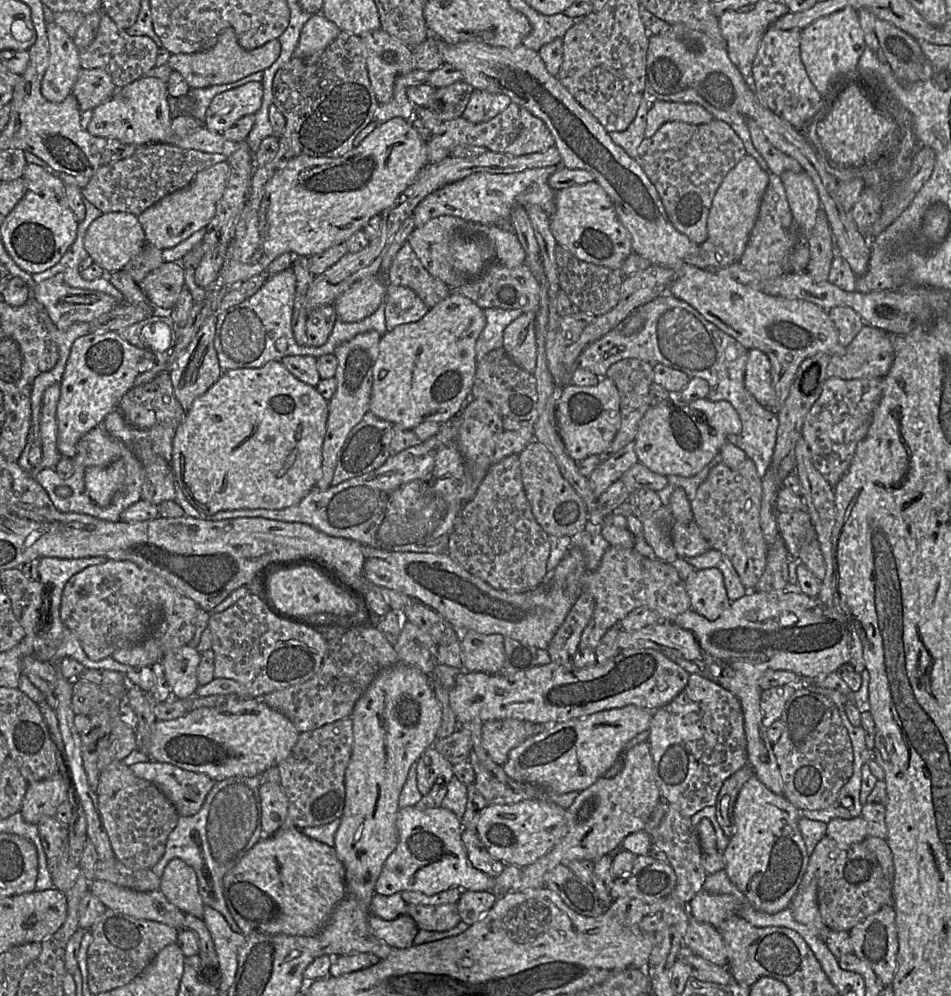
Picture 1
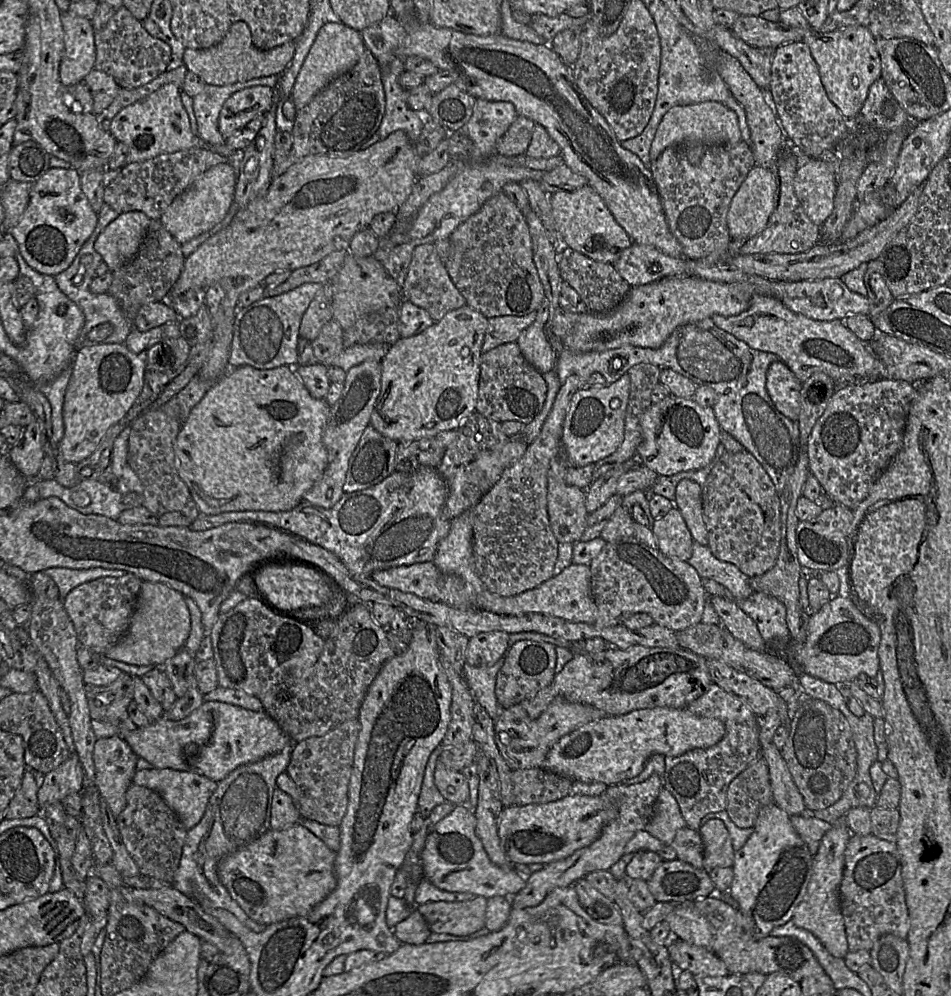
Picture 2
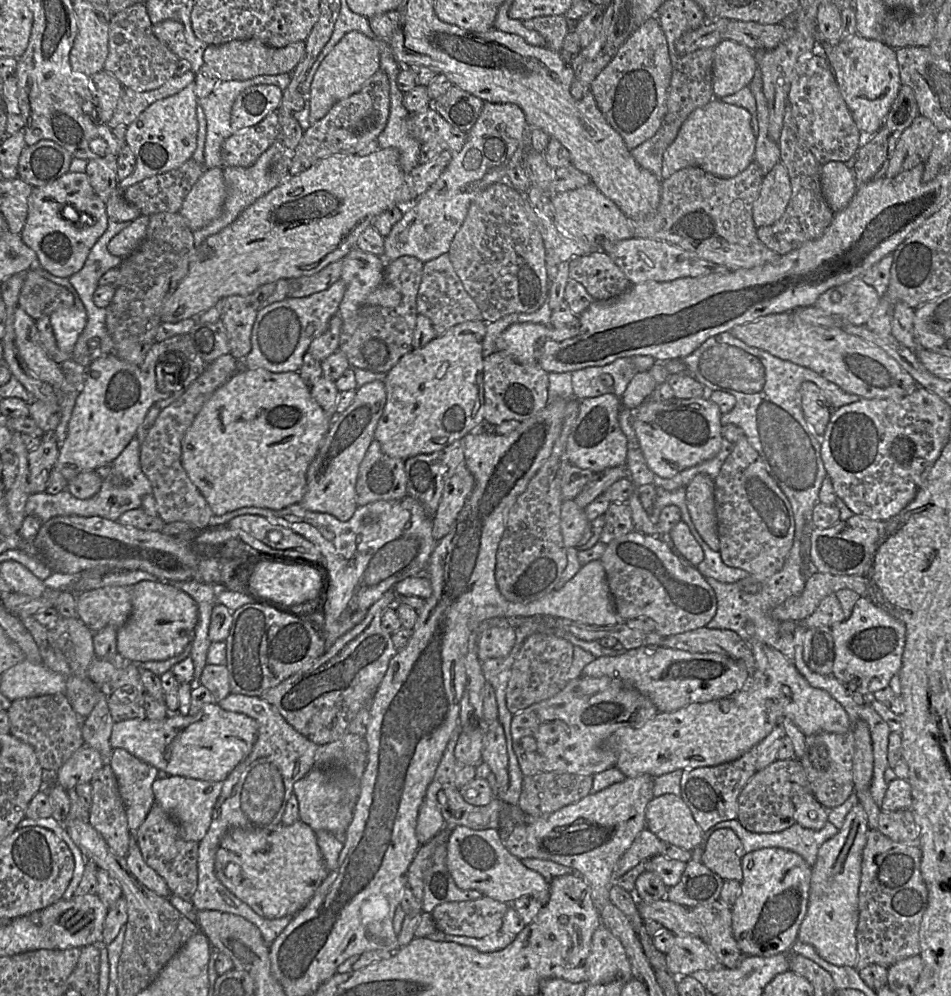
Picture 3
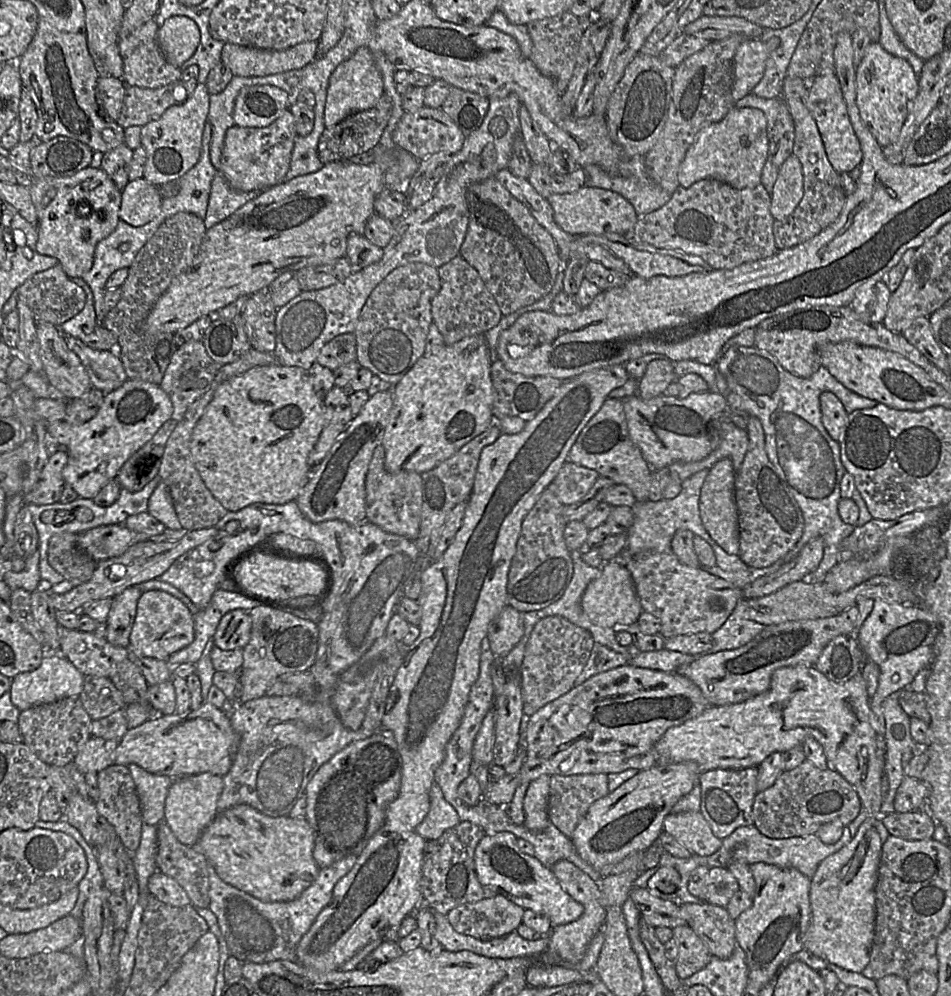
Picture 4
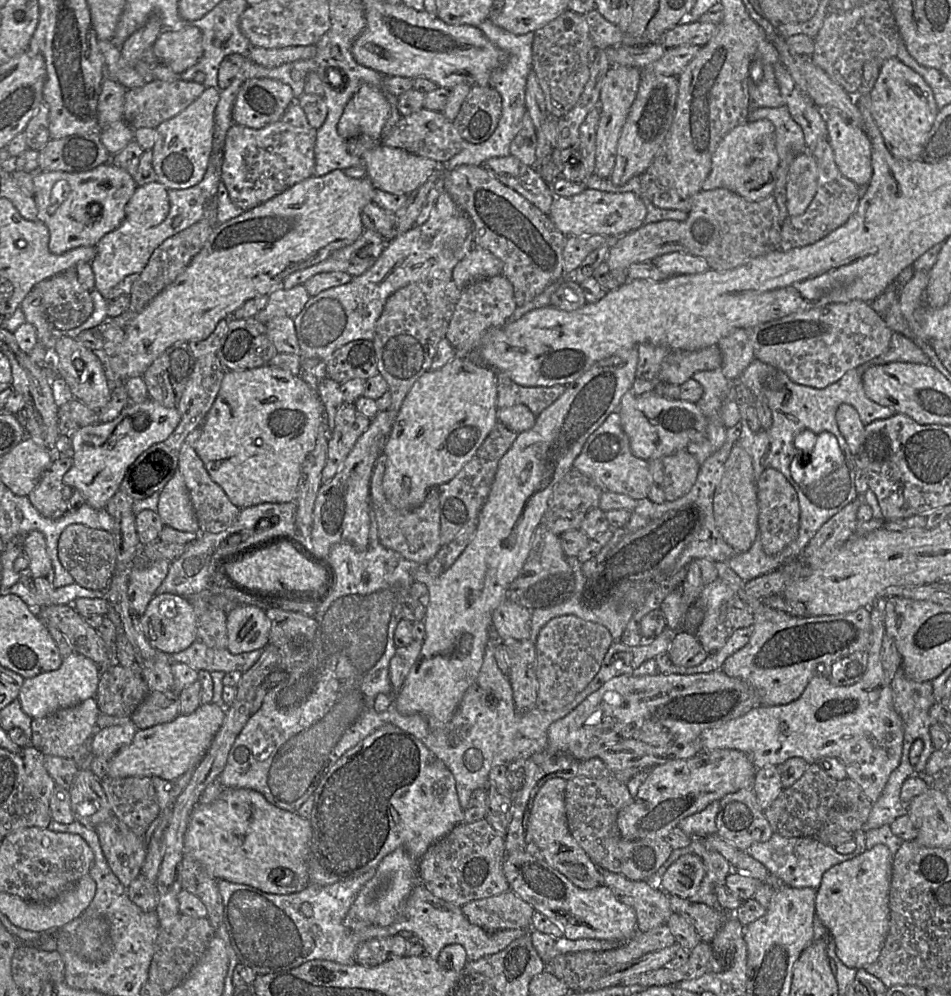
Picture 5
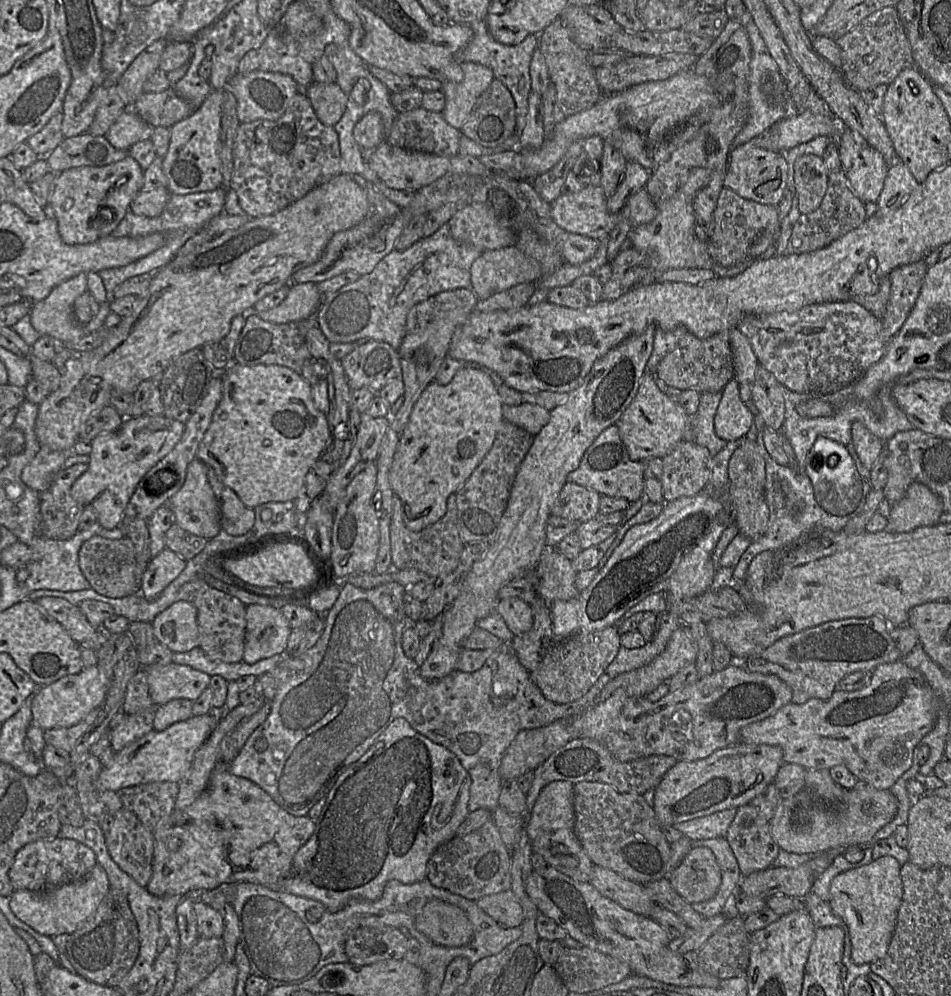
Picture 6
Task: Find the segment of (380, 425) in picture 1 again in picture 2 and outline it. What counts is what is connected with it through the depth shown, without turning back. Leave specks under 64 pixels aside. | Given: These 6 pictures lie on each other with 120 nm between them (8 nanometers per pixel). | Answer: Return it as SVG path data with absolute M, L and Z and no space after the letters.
M369 424L350 457L344 492L373 487L395 472L397 445Z

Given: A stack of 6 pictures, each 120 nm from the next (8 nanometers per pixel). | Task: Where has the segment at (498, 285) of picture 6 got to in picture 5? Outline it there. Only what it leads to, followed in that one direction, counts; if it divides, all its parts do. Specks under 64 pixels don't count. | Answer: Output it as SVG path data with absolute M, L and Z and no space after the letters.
M474 247L454 267L452 281L463 289L476 280L502 275L502 270L503 263L494 254L483 248Z

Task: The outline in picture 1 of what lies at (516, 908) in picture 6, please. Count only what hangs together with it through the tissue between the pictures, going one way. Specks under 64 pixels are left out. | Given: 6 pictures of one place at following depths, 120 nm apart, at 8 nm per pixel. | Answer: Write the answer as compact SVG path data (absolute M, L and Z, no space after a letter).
M456 903L436 906L408 904L406 914L413 918L419 929L428 931L446 931L461 922Z

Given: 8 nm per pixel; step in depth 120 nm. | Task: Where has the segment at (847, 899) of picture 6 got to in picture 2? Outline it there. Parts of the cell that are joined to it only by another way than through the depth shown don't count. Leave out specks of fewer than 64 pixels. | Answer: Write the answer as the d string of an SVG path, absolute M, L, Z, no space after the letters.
M844 820L823 836L817 853L812 857L812 875L806 894L791 918L797 927L810 931L837 958L844 958L850 951L840 908L839 889L844 872L845 850L851 836Z

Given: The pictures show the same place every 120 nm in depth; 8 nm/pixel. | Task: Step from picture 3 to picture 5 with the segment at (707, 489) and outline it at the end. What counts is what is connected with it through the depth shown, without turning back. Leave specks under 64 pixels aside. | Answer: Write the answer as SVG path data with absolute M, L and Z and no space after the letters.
M733 447L725 462L723 476L713 497L713 516L723 540L737 553L748 551L758 538L756 477L752 458L742 447Z

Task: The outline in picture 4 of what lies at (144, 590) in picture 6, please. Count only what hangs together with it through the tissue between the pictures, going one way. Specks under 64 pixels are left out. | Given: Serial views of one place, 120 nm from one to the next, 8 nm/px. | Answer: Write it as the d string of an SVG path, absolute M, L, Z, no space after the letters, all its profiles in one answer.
M131 586L113 598L108 619L101 629L111 644L128 648L137 603L142 593L137 587Z

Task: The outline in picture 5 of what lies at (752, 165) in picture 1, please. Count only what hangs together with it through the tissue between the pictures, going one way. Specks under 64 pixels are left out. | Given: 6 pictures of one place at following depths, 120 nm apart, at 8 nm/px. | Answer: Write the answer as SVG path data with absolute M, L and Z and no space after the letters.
M809 152L799 154L790 163L787 174L786 198L789 216L803 214L817 191L818 167Z

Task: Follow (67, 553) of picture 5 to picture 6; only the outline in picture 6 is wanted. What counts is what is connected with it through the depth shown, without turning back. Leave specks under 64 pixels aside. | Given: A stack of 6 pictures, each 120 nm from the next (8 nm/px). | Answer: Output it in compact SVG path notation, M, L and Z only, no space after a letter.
M92 536L81 545L78 562L91 589L111 598L121 598L139 593L142 575L147 566L147 564L137 563L134 544L126 537L109 539Z

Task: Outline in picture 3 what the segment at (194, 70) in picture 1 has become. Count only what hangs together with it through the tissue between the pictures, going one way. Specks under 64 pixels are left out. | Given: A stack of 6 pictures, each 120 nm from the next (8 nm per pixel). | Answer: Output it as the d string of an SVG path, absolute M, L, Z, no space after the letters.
M256 39L233 40L222 45L208 46L203 60L220 81L244 81L258 76L290 74L305 53L304 41L291 43L283 48L273 48Z

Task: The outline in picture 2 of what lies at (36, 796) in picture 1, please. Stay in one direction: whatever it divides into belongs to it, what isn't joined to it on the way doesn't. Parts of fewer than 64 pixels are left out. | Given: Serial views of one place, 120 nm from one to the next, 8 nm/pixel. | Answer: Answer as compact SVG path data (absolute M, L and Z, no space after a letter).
M75 752L57 768L44 774L38 787L37 799L41 808L62 801L67 795L84 789L84 770Z

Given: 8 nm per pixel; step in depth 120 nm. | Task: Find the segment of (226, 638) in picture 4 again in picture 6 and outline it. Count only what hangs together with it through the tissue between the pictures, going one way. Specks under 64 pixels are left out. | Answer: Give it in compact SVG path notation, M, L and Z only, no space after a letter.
M246 605L246 622L243 661L253 664L286 651L292 629L280 609Z

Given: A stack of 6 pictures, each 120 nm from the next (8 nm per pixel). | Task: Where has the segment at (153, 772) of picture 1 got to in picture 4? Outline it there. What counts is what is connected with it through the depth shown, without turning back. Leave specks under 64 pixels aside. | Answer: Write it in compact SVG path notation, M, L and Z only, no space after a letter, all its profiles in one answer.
M205 772L174 779L165 800L164 819L181 843L193 846L217 814L217 802L224 788L223 777Z

